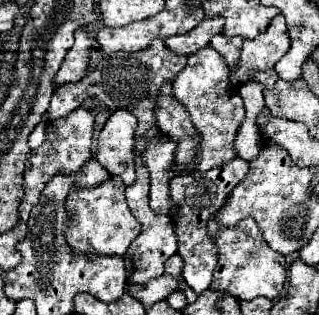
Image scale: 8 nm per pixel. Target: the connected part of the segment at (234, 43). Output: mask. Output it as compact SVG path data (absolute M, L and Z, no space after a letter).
M220 33L212 39L212 47L214 47L214 51L218 51L224 57L228 69L238 69L242 37L226 37Z

